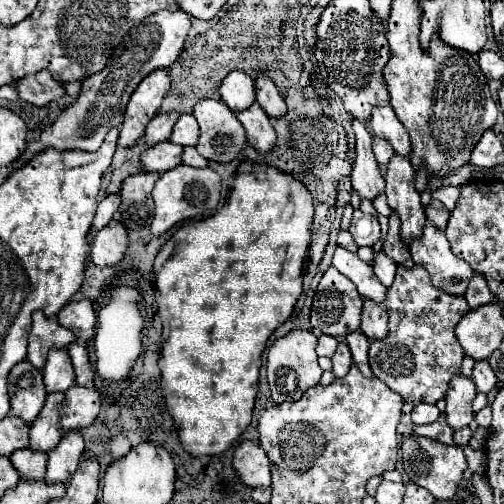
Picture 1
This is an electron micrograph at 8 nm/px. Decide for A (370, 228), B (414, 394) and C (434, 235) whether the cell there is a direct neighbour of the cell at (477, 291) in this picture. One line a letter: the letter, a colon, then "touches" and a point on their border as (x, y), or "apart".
A: apart
B: touches (466, 302)
C: touches (468, 283)

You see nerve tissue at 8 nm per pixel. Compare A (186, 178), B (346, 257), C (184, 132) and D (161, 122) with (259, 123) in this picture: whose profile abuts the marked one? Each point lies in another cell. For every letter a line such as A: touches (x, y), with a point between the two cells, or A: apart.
A: apart
B: apart
C: apart
D: apart

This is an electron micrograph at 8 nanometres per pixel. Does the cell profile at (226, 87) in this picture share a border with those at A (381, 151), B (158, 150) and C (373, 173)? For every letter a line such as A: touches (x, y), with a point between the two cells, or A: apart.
A: apart
B: apart
C: apart

